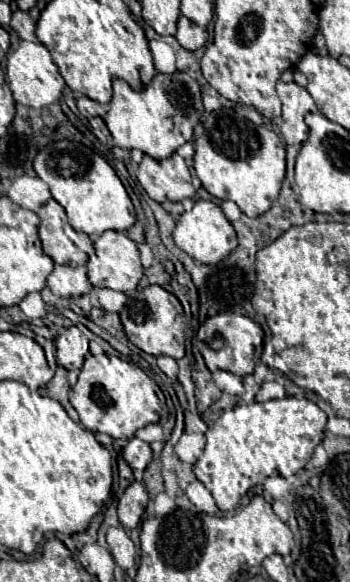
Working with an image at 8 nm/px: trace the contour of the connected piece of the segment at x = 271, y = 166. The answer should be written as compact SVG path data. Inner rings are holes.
M233 108L211 112L203 122L205 132L195 140L195 172L203 188L219 200L233 200L243 214L265 214L277 200L285 178L285 146L267 126L255 126Z

